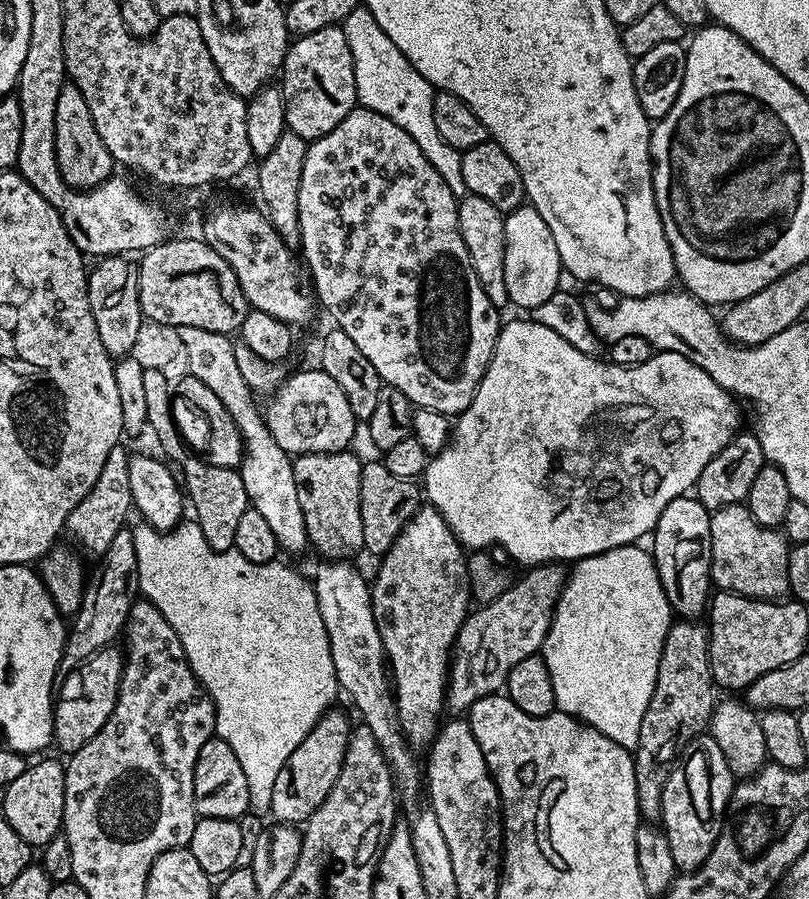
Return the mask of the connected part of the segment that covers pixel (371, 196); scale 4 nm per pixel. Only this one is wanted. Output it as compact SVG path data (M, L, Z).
M359 106L346 114L346 118L342 118L342 122L338 122L338 126L330 130L330 134L309 143L306 162L302 166L302 186L298 186L299 247L304 248L303 263L319 307L321 304L332 315L332 320L336 323L333 325L344 332L346 338L350 338L354 346L358 346L358 350L362 350L362 358L366 358L366 362L374 366L387 387L402 390L402 394L406 394L408 401L416 408L429 408L449 418L459 416L466 410L466 406L470 406L472 395L478 390L478 382L482 382L482 374L486 374L502 327L502 319L496 313L499 312L497 305L486 298L486 290L482 290L482 282L478 282L478 274L474 274L466 242L462 242L462 234L458 230L457 203L458 197L450 190L450 186L446 186L446 182L442 182L442 174L438 174L438 170L430 166L426 154L418 150L418 142L414 142L414 138L410 138L410 134L406 134L402 126L390 122L390 118L374 110Z

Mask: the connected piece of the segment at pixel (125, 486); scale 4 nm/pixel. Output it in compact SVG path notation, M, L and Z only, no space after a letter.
M124 446L110 450L110 454L106 454L106 462L103 463L102 472L98 474L98 480L94 482L90 494L86 494L86 498L82 498L82 502L78 502L78 506L70 510L66 532L80 543L81 553L89 552L93 558L103 556L110 542L114 542L114 534L118 534L125 527L124 519L127 518L128 512L133 511L127 469L129 455L129 449L124 449Z

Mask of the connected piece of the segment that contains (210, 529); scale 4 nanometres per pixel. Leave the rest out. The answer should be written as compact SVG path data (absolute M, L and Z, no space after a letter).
M188 455L184 460L184 476L182 472L182 488L187 503L191 511L192 508L196 511L194 519L209 546L216 552L227 552L234 542L234 529L238 527L242 514L246 514L250 507L246 486L242 486L242 478L237 469L214 466L199 455Z

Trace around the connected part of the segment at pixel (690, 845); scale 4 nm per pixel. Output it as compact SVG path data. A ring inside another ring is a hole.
M701 734L687 744L672 765L670 778L666 778L666 790L662 790L662 810L660 820L666 838L670 842L670 854L674 854L674 862L681 873L698 868L714 850L714 842L720 829L724 827L728 797L732 794L734 777L726 766L726 758L722 758L722 750L718 750L718 742L714 742L711 734Z

